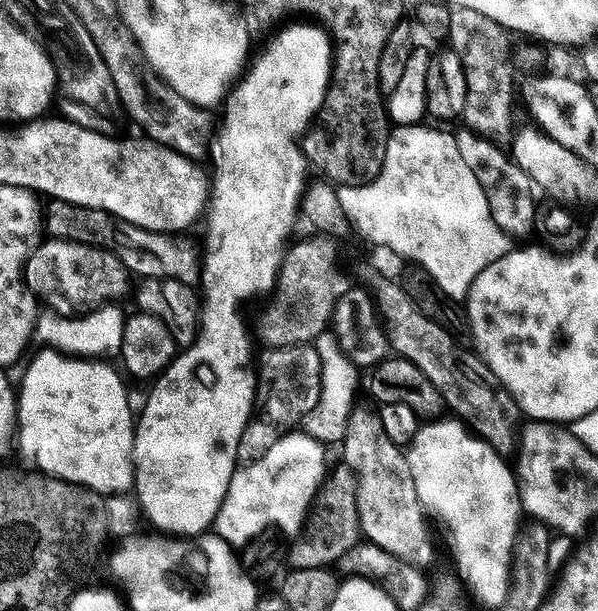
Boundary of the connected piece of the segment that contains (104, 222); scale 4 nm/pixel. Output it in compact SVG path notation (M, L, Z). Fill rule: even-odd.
M58 201L50 205L52 207L46 210L45 221L56 240L72 239L74 243L88 243L91 247L104 247L106 251L114 251L115 256L137 277L148 275L154 281L176 279L192 285L200 282L201 256L189 240L179 239L183 237L162 231L147 231L144 227L127 223L101 209Z

